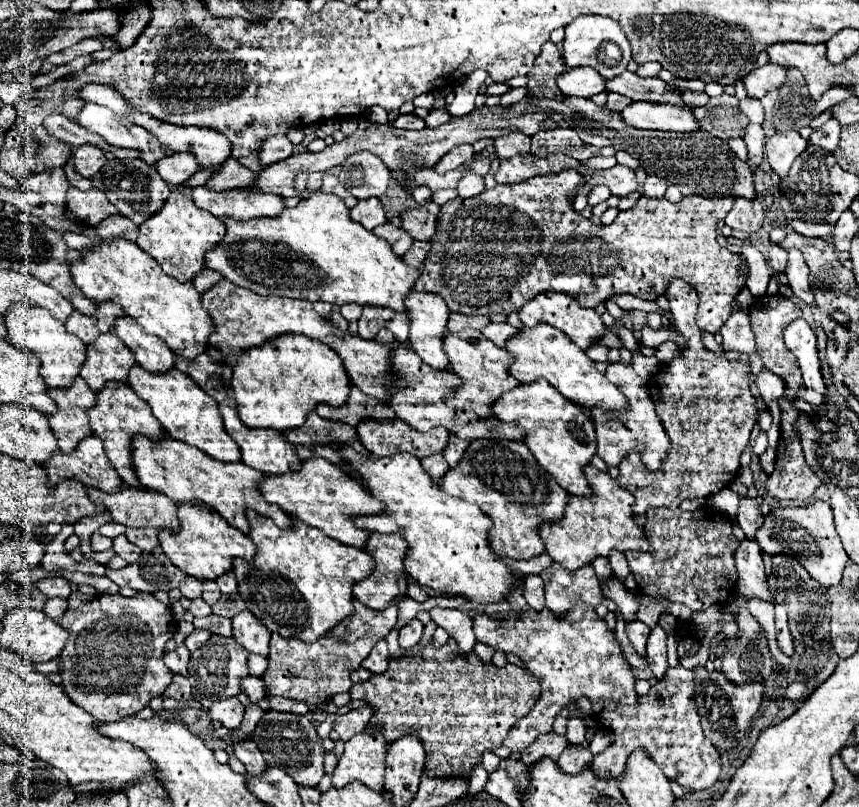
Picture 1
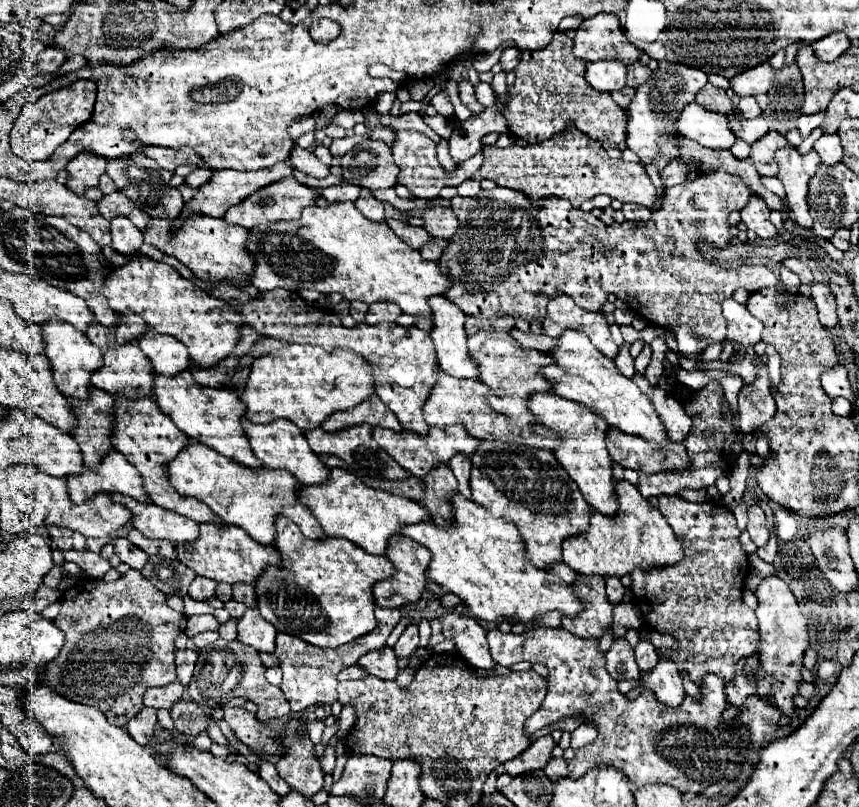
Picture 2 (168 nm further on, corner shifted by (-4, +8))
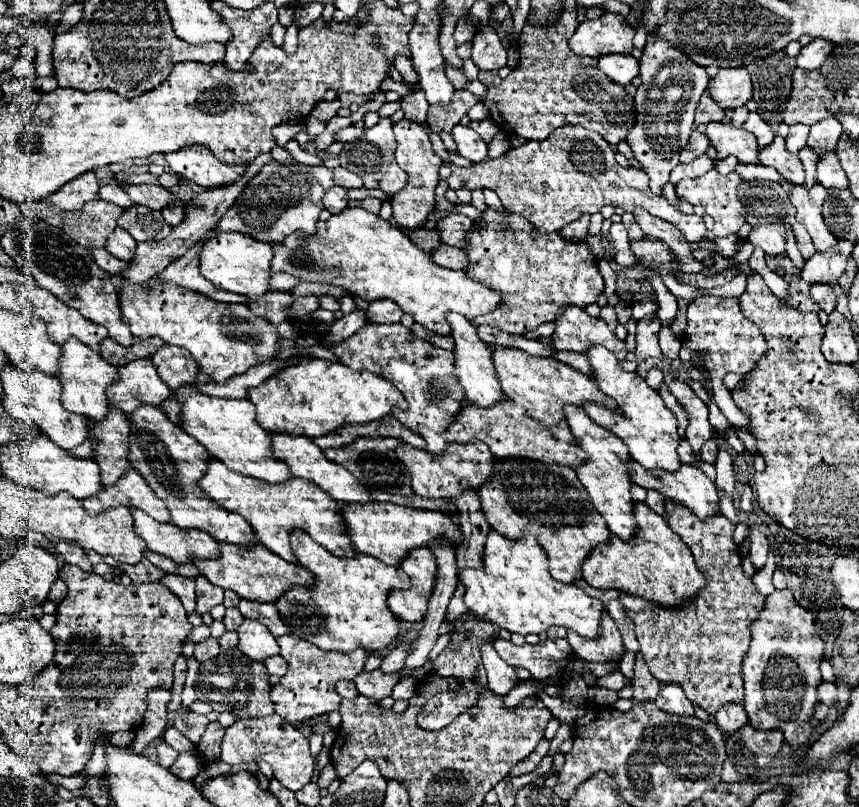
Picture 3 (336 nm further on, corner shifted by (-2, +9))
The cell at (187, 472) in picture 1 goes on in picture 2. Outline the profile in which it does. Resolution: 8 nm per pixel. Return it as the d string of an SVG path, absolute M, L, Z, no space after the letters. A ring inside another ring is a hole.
M190 444L178 454L178 458L174 458L168 464L168 474L178 494L202 500L212 508L214 514L222 518L222 522L246 530L256 542L264 546L274 546L276 518L280 514L294 520L306 538L314 538L314 540L326 538L314 514L298 500L298 492L302 490L302 484L298 482L298 478L294 478L294 474L286 470L270 470L270 468L252 470L240 466L234 460L224 458L222 454L202 444Z

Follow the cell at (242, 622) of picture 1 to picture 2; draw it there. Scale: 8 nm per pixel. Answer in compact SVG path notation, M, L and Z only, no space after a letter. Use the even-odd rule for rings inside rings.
M248 608L238 620L238 640L258 652L274 652L276 630L266 622L256 608Z

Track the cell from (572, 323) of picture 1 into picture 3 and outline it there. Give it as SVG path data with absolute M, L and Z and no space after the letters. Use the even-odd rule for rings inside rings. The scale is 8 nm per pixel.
M566 305L554 321L556 329L552 335L552 345L558 351L578 351L584 353L588 345L604 345L616 355L618 361L626 359L626 345L620 341L600 317L590 317L582 307Z

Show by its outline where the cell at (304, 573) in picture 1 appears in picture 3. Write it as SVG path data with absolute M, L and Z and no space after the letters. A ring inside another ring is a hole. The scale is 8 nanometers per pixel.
M302 529L290 533L290 543L298 563L314 573L314 583L310 587L294 585L274 603L282 621L296 637L306 639L324 651L352 651L356 647L378 651L386 649L400 635L398 619L386 605L388 591L410 587L408 575L400 571L400 567L384 565L366 553L336 557L316 545Z

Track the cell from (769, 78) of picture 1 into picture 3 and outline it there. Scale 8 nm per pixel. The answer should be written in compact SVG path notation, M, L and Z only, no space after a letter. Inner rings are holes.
M720 69L714 79L710 79L708 89L724 109L736 109L746 105L754 95L754 85L746 69Z

